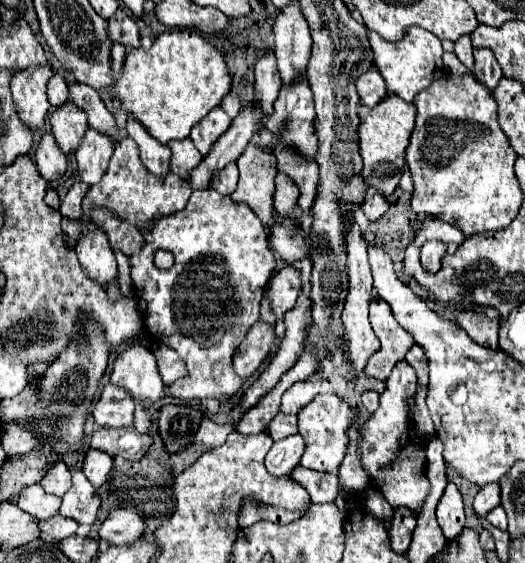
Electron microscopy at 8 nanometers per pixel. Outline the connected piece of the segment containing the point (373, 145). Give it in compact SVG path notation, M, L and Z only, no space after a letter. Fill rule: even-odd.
M386 96L378 106L372 110L366 106L360 106L360 126L358 126L358 138L360 138L360 156L364 160L364 182L372 188L376 188L380 194L388 196L398 186L402 168L404 168L404 150L408 146L412 128L414 128L416 108L414 104L404 102L396 96Z

